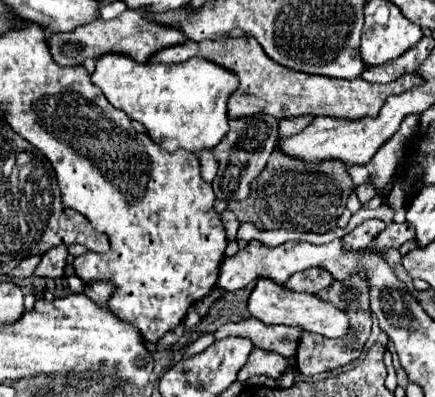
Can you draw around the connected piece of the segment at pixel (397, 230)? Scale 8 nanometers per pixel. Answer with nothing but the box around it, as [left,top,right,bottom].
[367,224,413,252]

